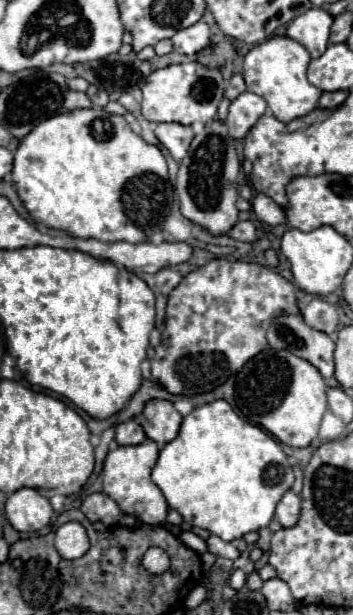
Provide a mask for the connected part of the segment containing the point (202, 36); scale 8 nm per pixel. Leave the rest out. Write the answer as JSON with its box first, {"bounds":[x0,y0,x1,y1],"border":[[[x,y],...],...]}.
{"bounds":[172,21,210,57],"border":[[[198,21],[198,23],[178,31],[172,37],[172,43],[174,43],[174,51],[176,53],[194,57],[198,51],[208,47],[208,43],[210,43],[210,29],[208,29],[208,25],[204,21]]]}

